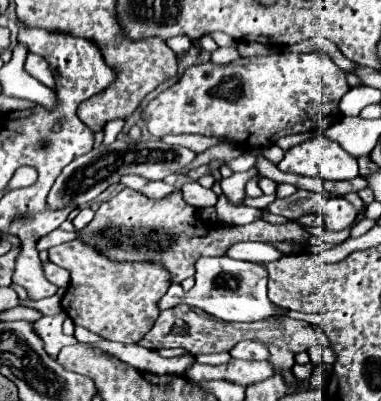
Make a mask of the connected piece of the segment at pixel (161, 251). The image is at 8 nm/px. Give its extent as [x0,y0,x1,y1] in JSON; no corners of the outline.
[77,188,311,284]

